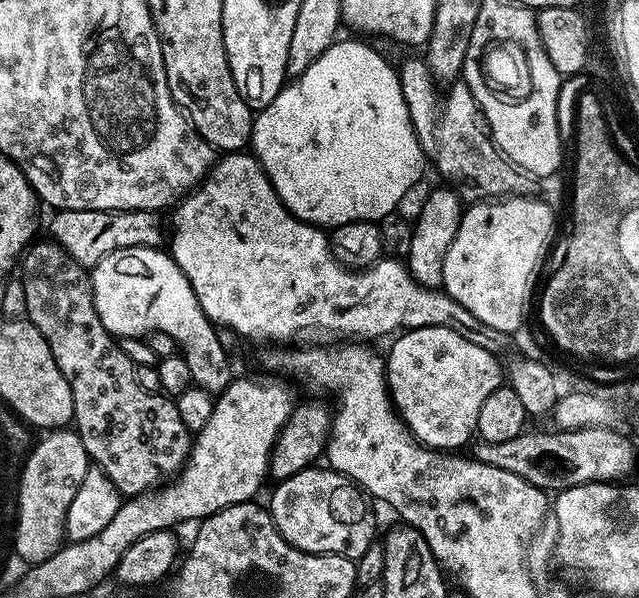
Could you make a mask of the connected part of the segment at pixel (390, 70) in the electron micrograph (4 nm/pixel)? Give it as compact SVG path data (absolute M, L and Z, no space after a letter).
M363 39L355 40L359 41L336 40L334 45L330 45L317 59L313 59L313 63L309 63L309 67L305 67L301 76L294 78L290 83L284 84L282 91L277 95L277 99L273 99L273 103L269 103L265 108L258 110L251 122L249 145L253 150L255 160L267 172L271 185L283 200L283 206L292 215L300 217L302 221L307 221L310 225L334 227L345 223L353 223L354 221L381 222L384 217L400 208L398 205L402 203L403 196L420 179L425 163L427 163L427 156L420 147L416 131L412 127L412 120L409 119L408 105L405 103L401 92L398 70L393 65L391 67L373 46L366 45L366 43L371 43Z

